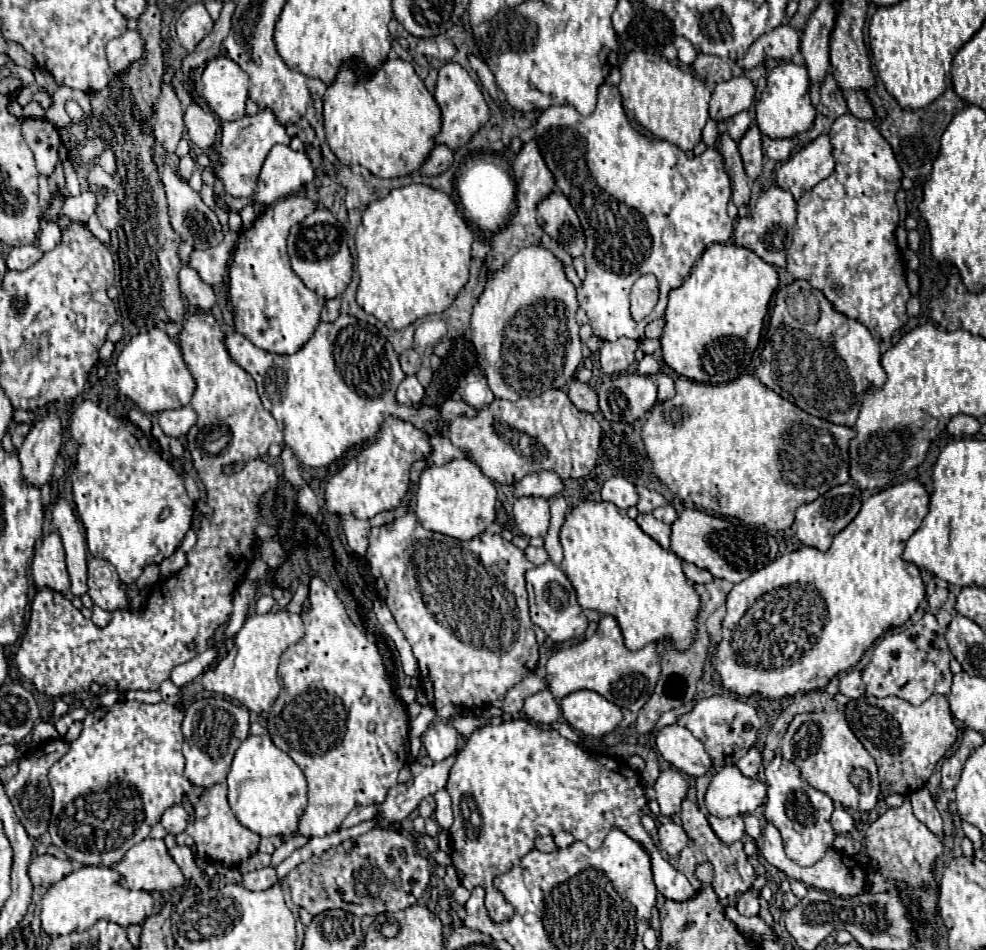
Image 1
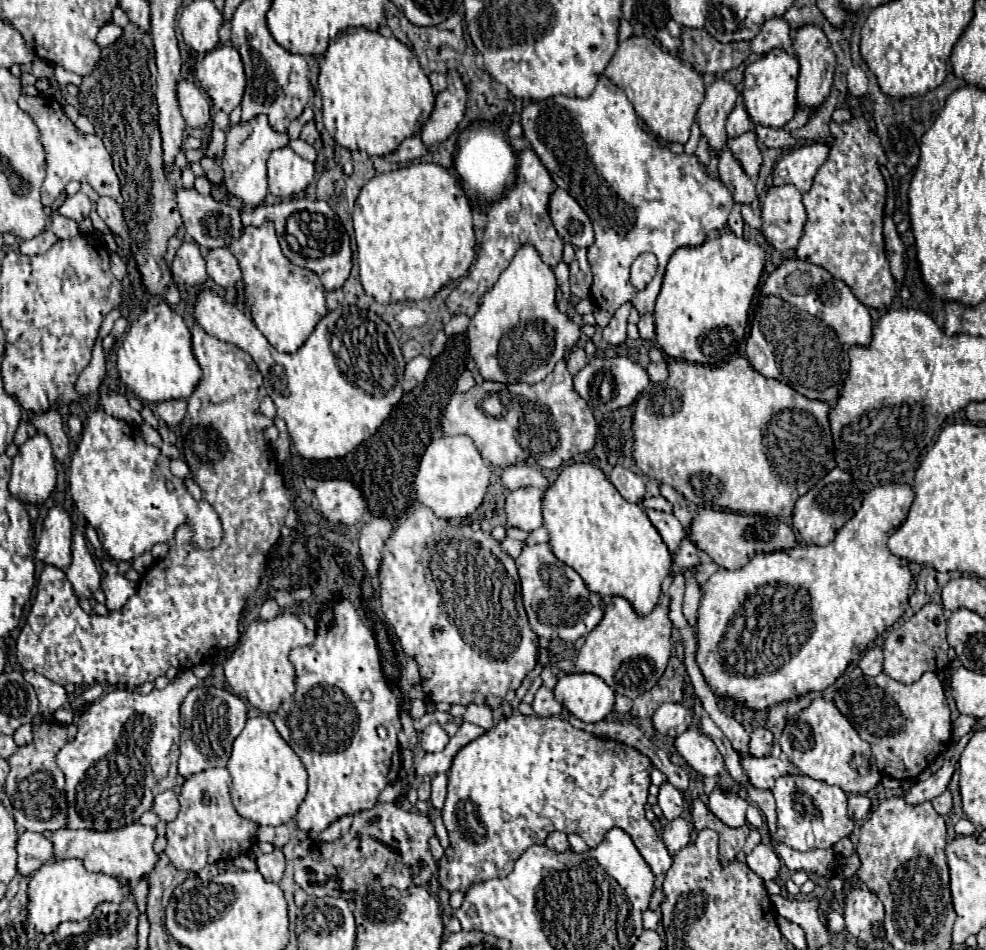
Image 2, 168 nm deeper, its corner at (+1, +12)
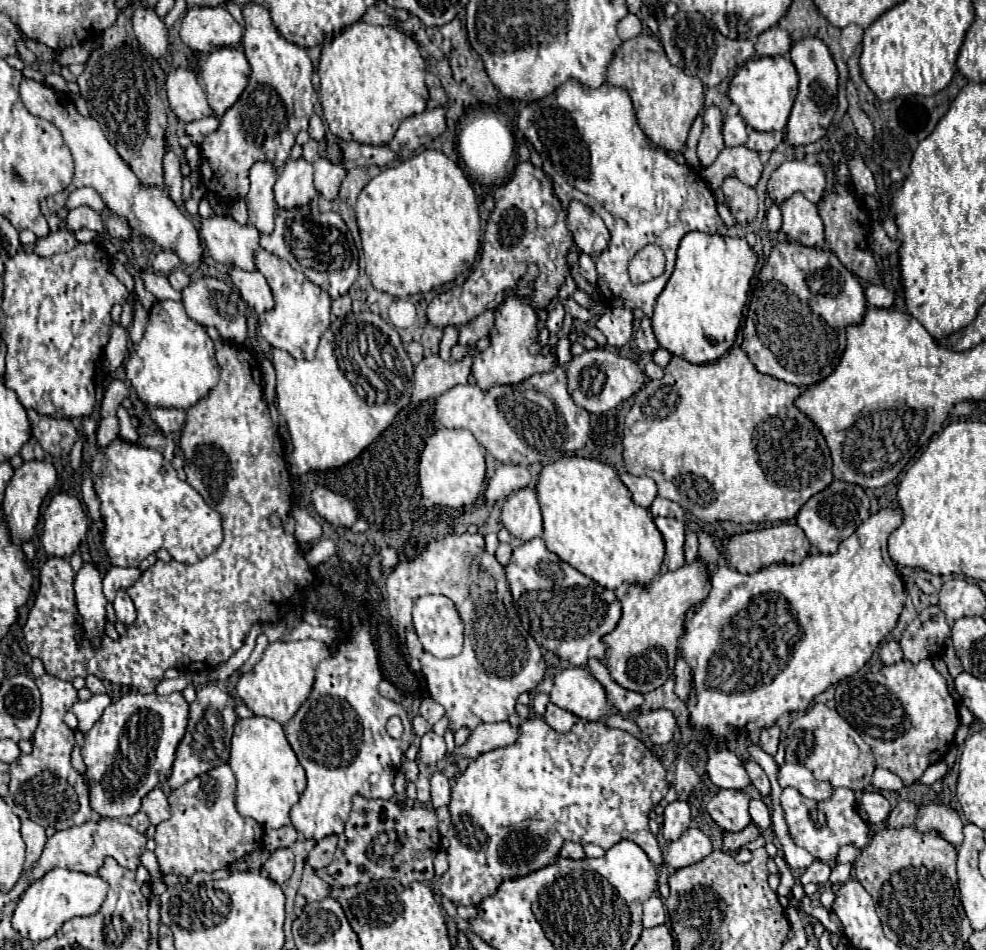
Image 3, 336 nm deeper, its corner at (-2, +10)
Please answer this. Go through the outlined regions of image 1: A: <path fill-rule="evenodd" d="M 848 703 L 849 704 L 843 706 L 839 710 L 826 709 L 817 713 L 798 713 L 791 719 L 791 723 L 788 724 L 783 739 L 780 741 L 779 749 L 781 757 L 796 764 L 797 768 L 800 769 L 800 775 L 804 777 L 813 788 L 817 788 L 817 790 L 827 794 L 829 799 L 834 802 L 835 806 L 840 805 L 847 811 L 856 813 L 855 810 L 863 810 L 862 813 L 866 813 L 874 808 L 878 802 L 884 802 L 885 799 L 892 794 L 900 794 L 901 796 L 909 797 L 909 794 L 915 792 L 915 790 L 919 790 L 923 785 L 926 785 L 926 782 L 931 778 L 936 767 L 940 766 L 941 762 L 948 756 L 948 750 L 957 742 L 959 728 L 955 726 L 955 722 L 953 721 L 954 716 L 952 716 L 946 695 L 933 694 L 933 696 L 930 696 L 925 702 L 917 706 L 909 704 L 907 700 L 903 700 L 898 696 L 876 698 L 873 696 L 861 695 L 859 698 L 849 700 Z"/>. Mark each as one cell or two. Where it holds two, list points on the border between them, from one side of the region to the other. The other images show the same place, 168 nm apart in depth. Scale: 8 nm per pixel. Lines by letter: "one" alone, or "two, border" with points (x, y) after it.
A: two, border (842, 707), (844, 718), (852, 733), (876, 764), (879, 778), (878, 801)

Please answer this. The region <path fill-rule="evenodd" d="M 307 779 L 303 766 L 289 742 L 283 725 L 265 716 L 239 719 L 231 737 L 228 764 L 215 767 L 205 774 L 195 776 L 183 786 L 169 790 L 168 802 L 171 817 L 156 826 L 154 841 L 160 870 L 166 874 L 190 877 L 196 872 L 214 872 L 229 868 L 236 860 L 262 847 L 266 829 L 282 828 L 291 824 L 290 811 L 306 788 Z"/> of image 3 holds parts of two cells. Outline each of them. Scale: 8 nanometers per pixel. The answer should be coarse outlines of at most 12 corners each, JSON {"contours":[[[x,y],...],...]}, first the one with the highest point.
{"contours":[[[239,719],[228,766],[239,814],[291,824],[307,779],[282,724]],[[228,764],[169,790],[160,870],[190,877],[262,847]]]}

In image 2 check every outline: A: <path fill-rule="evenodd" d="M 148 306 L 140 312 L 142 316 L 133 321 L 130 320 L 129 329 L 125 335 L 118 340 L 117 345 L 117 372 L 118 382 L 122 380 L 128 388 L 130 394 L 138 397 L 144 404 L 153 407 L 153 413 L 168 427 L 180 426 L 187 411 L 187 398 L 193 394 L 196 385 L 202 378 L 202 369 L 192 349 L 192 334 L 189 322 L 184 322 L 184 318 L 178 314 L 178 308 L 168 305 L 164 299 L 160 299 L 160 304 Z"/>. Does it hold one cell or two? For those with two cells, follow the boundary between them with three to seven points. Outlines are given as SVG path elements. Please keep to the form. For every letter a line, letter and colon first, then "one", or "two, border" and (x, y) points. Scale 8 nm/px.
A: two, border (186, 400), (183, 398), (168, 399), (166, 401), (159, 401), (152, 406)

